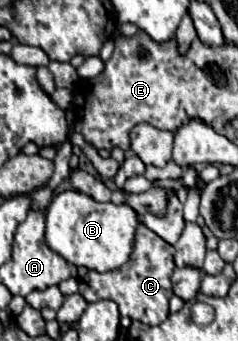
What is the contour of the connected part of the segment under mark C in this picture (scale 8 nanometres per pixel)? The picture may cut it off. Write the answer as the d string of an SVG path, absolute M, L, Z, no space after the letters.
M139 223L129 261L115 271L107 271L107 273L89 271L79 281L79 293L85 297L87 303L111 299L119 305L121 315L137 319L145 325L163 323L163 319L167 319L169 315L169 299L173 295L173 289L171 289L171 273L175 269L173 255L175 255L173 245L159 239L159 235L155 235L151 229Z

